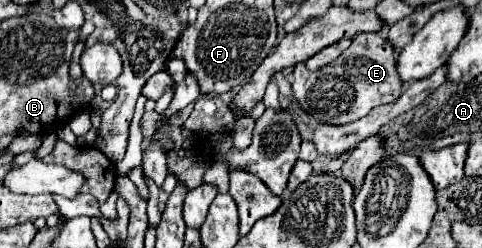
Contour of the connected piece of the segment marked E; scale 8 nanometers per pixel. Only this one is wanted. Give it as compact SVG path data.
M361 33L333 63L309 71L303 63L293 69L293 95L301 107L319 123L345 125L365 117L373 107L393 103L401 95L401 77L397 73L397 49L385 33Z

